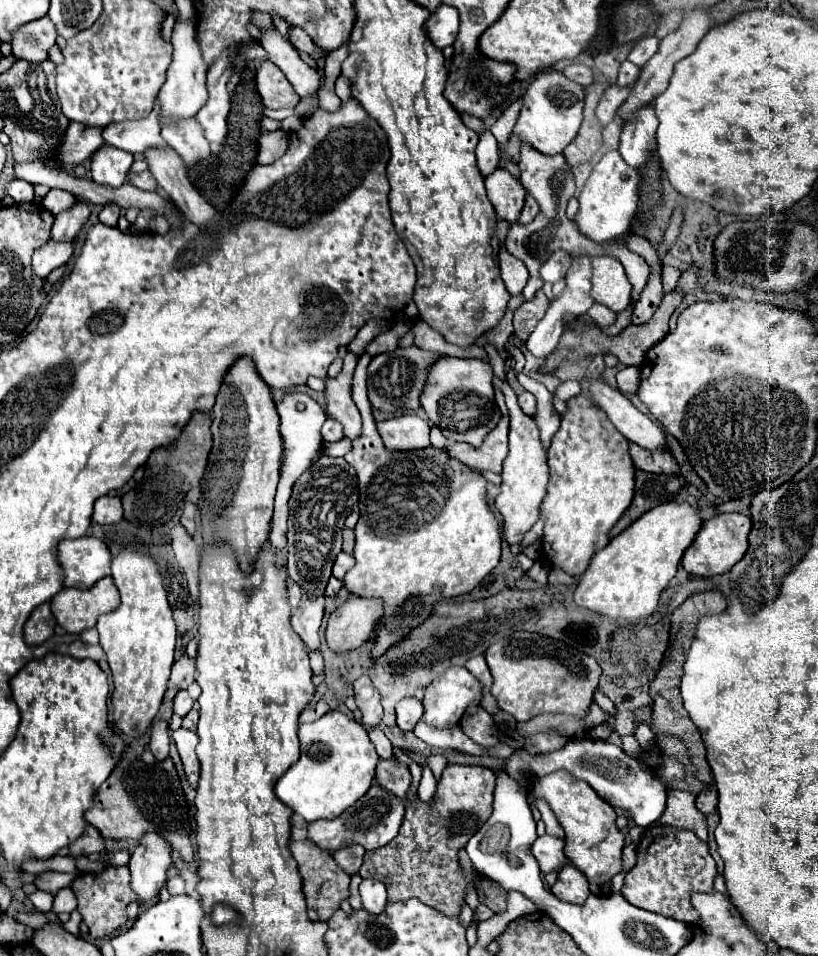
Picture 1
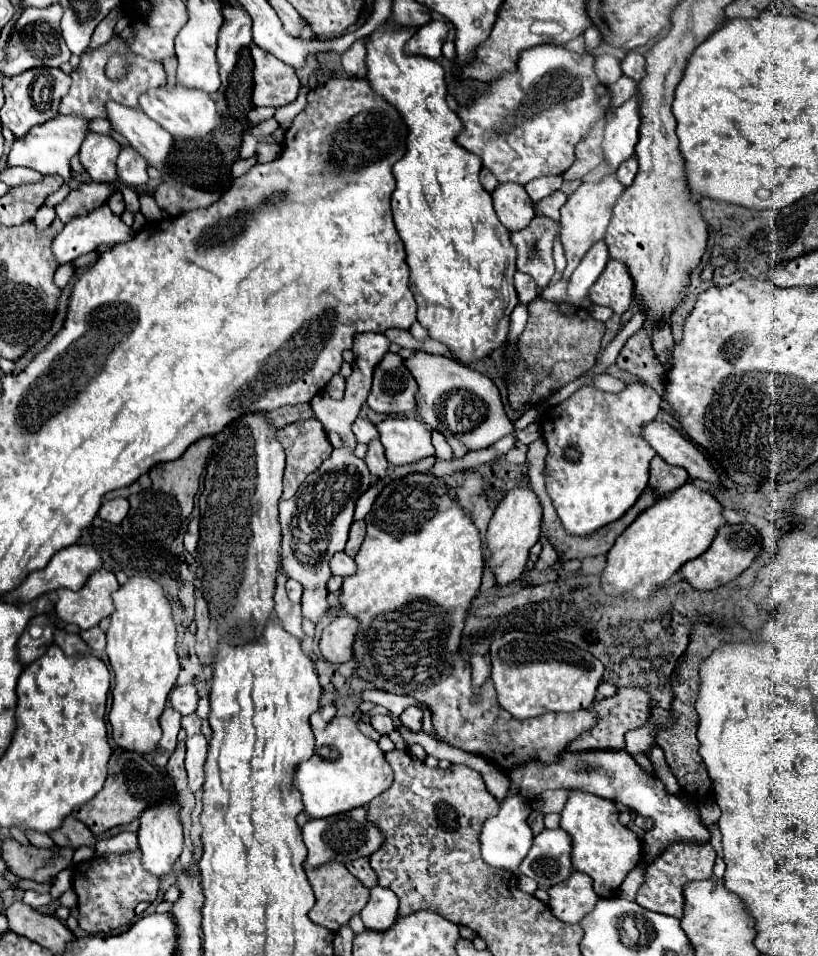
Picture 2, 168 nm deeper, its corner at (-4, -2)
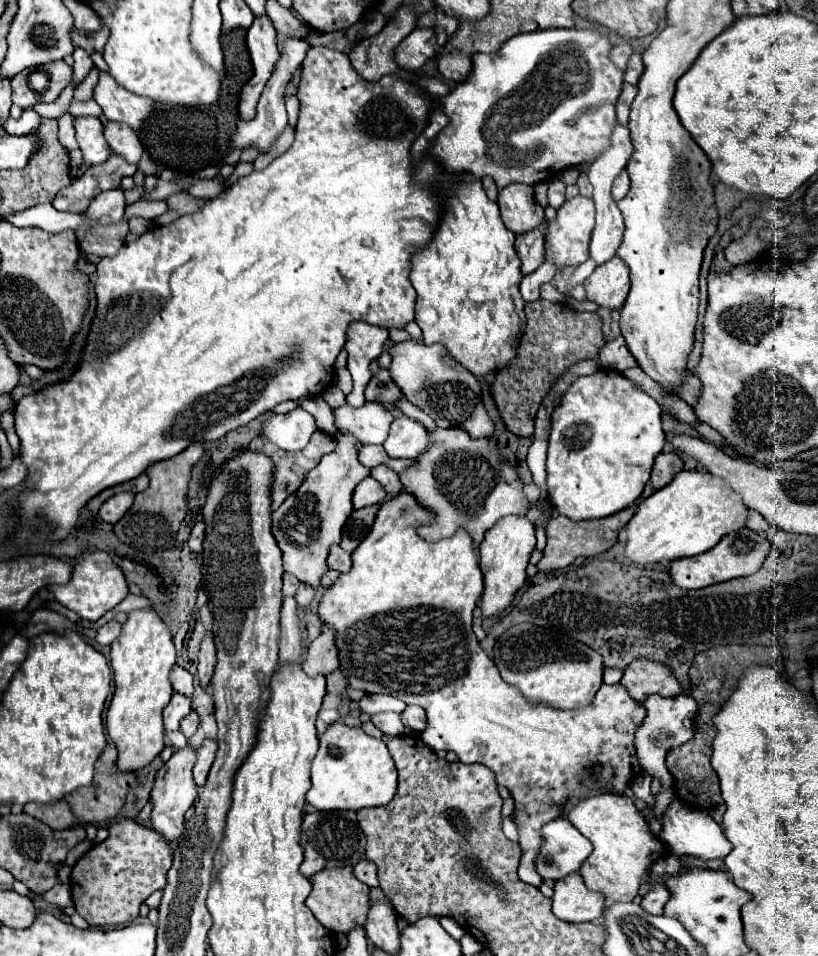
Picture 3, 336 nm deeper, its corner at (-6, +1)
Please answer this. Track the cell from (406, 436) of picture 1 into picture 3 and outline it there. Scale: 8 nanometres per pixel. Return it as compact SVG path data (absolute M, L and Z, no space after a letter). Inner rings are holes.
M408 416L396 418L390 426L390 436L384 442L384 450L390 458L416 460L428 450L428 430Z

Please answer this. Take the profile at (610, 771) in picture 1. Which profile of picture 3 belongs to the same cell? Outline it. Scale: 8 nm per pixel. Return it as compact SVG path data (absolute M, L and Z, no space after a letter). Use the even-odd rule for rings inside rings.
M674 798L670 802L670 806L662 814L660 822L662 822L662 830L660 830L658 838L660 838L660 842L664 842L668 846L668 850L674 856L690 854L690 856L698 856L702 860L712 860L712 858L722 858L730 852L730 842L726 840L722 828L712 820L712 816L706 810L692 810L692 808L684 806L678 798Z

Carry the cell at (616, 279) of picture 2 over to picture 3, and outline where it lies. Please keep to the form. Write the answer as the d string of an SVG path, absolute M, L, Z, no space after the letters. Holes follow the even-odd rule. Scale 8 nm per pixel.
M614 256L606 264L598 266L592 276L584 282L588 300L596 302L604 308L622 308L628 290L630 290L630 278L628 278L628 266Z

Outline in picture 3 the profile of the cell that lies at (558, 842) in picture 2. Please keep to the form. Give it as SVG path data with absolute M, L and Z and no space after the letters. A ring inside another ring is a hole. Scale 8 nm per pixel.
M566 818L548 822L542 830L542 846L534 860L536 872L544 880L560 880L578 872L590 856L592 844Z

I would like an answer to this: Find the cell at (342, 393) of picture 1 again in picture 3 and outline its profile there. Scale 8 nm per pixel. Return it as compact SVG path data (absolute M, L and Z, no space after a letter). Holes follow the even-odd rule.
M386 464L374 466L374 468L372 468L372 478L376 478L376 480L386 488L386 492L388 492L388 494L392 494L392 496L394 496L394 494L398 494L398 492L400 492L400 488L402 488L398 474L396 474L392 468L388 468Z

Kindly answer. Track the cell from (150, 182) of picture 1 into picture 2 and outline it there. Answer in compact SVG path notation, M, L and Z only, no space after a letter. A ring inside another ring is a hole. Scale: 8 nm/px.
M122 145L120 155L116 159L116 169L118 169L118 177L122 179L122 183L130 185L130 187L140 187L148 183L148 173L146 173L146 161L138 155L138 151L134 147L126 147Z

